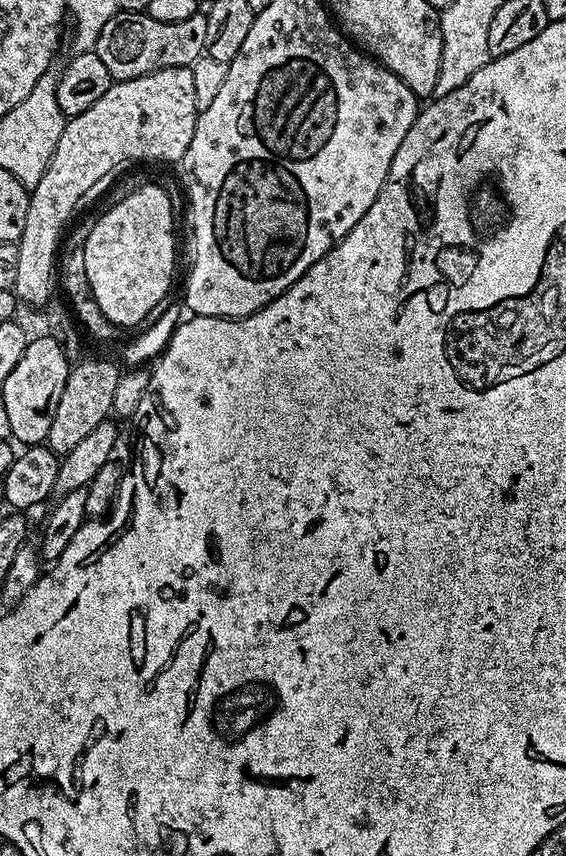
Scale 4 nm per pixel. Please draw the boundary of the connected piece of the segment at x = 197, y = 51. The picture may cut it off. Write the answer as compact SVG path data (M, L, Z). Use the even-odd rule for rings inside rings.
M117 11L115 16L102 26L94 51L102 58L113 81L133 80L156 72L160 68L186 68L199 56L205 55L206 15L196 11L183 22L158 22L158 18L143 12Z

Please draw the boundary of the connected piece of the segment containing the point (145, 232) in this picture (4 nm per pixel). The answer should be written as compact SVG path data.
M144 184L129 196L122 197L113 208L95 217L90 238L86 238L84 257L86 278L98 310L102 310L105 318L117 329L135 329L143 325L165 303L164 295L171 290L172 275L176 272L176 236L172 233L171 198L156 184Z

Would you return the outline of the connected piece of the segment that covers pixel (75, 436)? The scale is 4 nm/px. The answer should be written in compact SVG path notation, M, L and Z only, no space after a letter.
M84 360L81 364L73 363L68 370L58 410L54 410L54 422L50 422L47 447L57 454L74 450L74 446L78 446L78 442L82 442L82 438L86 438L86 434L94 430L94 426L109 419L113 411L115 387L118 386L121 373L121 369L116 369L112 360Z

